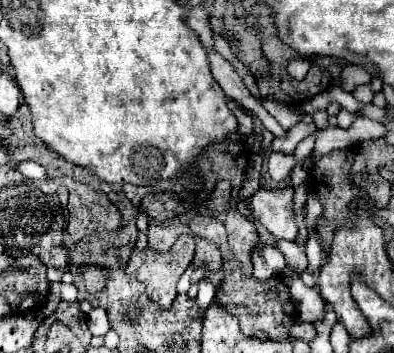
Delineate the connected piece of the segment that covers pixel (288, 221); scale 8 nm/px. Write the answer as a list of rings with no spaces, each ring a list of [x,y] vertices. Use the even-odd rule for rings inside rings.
[[[258,189],[254,195],[240,199],[250,209],[252,217],[260,221],[274,237],[294,241],[298,235],[294,213],[294,189]]]

